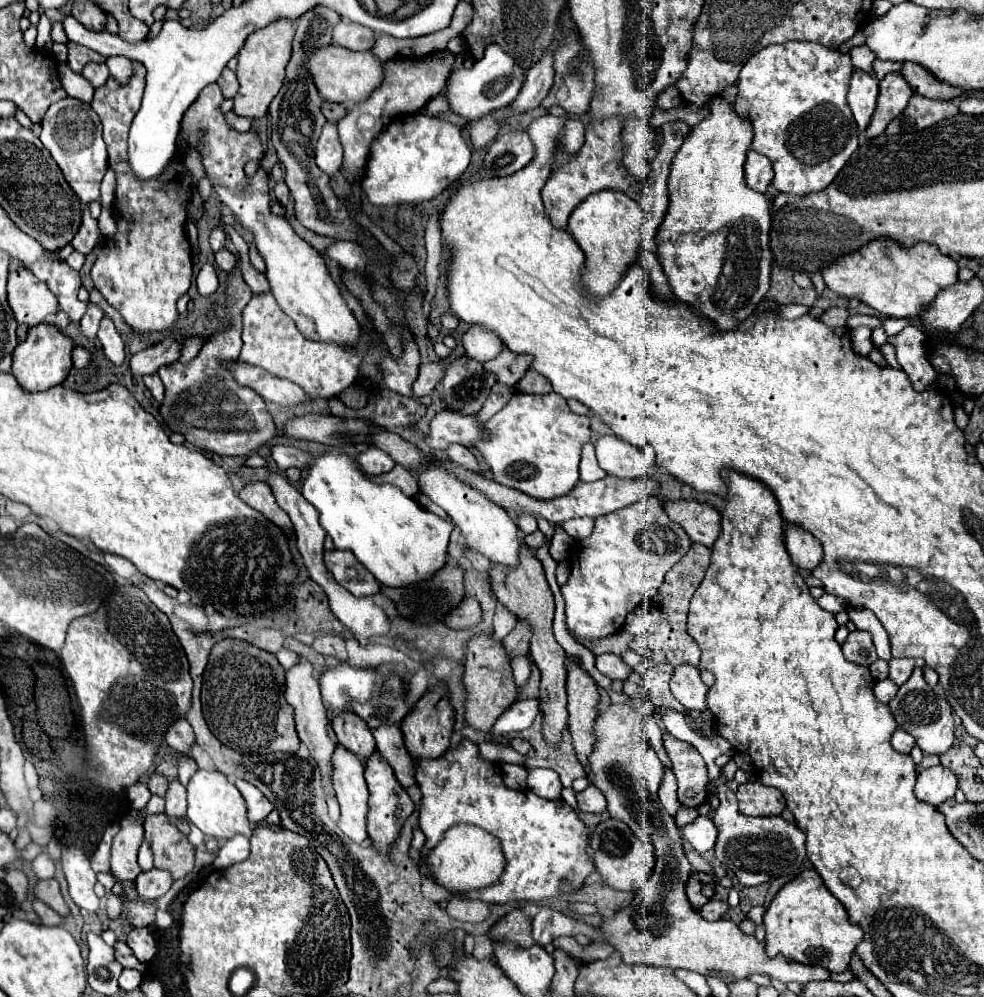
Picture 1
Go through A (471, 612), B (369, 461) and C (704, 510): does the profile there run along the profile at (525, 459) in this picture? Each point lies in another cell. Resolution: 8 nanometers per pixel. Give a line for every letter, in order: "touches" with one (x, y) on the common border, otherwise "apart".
A: apart
B: apart
C: apart

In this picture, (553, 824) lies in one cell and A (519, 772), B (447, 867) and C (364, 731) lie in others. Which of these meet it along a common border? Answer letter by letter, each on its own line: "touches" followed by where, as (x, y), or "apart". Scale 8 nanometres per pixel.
A: touches (505, 784)
B: touches (487, 832)
C: apart

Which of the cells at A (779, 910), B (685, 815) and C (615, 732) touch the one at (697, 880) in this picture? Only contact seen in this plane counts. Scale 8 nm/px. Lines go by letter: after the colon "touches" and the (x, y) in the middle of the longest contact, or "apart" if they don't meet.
A: apart
B: apart
C: touches (687, 895)

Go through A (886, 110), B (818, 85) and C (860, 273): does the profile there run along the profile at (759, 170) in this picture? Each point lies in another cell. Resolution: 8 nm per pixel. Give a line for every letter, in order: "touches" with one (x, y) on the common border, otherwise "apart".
A: apart
B: touches (769, 160)
C: apart

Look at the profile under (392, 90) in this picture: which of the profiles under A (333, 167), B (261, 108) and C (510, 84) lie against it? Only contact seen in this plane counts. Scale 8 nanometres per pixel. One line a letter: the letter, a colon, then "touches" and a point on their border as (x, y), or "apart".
A: touches (341, 146)
B: apart
C: touches (445, 81)

